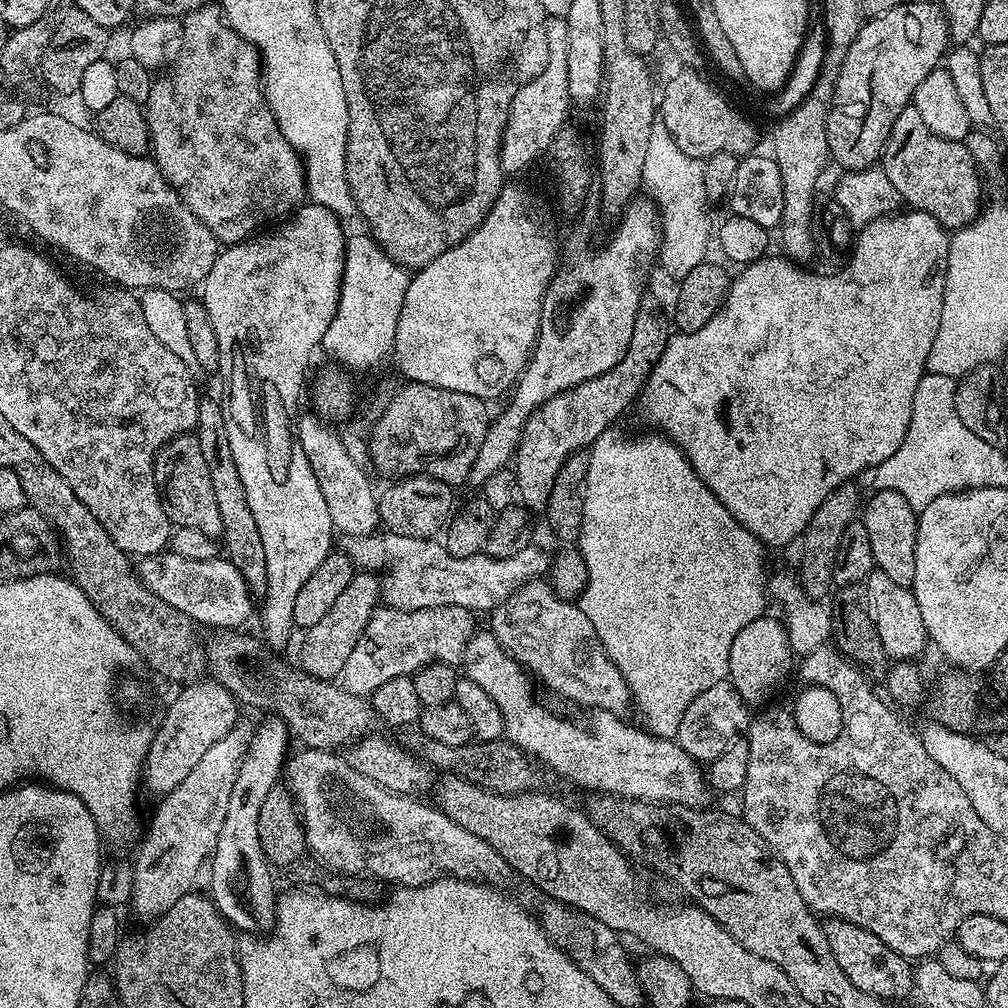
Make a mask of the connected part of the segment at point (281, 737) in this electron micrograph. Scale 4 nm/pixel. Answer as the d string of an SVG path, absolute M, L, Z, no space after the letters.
M269 715L257 726L256 732L251 733L248 749L244 752L244 761L240 764L238 774L232 783L230 790L230 803L226 809L226 822L222 822L222 830L218 830L218 842L216 851L210 857L210 868L212 864L212 892L210 899L216 904L220 915L228 921L233 929L241 928L244 934L267 934L276 925L276 901L278 891L276 884L272 881L273 869L262 850L262 842L258 838L258 814L262 814L262 802L277 787L276 779L281 779L284 765L289 759L288 740L290 733L284 721L279 716Z

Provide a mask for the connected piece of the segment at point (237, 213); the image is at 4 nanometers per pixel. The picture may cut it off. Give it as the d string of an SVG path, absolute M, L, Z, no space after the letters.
M205 6L194 10L189 16L183 17L182 31L178 36L178 50L179 46L180 53L177 51L174 56L176 65L172 68L172 77L164 76L161 80L159 77L152 81L150 98L146 105L148 128L151 132L150 152L156 161L156 165L160 168L160 172L166 178L166 182L183 198L184 205L203 222L206 230L210 230L210 234L214 234L216 241L224 246L242 244L253 234L259 233L265 227L263 224L267 220L272 220L275 216L285 215L284 217L287 217L289 214L295 213L305 203L306 181L302 157L300 153L292 149L290 142L286 142L286 138L276 127L274 114L268 109L268 104L264 101L260 53L257 52L254 45L242 39L240 33L228 25L228 21L225 20L223 11L219 7Z

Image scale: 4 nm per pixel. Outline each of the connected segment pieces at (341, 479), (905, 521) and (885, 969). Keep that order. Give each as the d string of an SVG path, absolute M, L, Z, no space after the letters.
M301 415L297 419L296 437L302 446L302 454L318 478L318 487L326 498L326 507L330 509L333 529L337 533L345 532L348 538L365 538L373 535L381 527L380 506L377 493L372 493L372 484L364 473L364 468L348 453L348 448L331 432L317 415Z
M876 490L873 493L869 500L867 497L862 508L862 523L866 526L866 534L870 538L873 565L882 574L887 574L892 581L898 582L898 586L911 588L914 582L914 550L918 538L917 509L912 508L910 502L906 502L906 498L898 494L898 490Z
M828 918L823 921L823 925L826 942L830 942L830 950L838 966L842 966L846 978L850 978L850 982L854 982L858 990L885 1002L913 991L914 968L909 957L890 950L890 946L886 946L886 942L882 942L873 932L849 921Z

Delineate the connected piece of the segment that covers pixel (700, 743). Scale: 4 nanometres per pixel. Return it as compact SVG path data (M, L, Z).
M725 678L714 683L709 690L704 690L690 702L674 738L679 747L690 754L692 760L700 764L711 764L747 731L749 723L749 705L738 694L730 680Z

